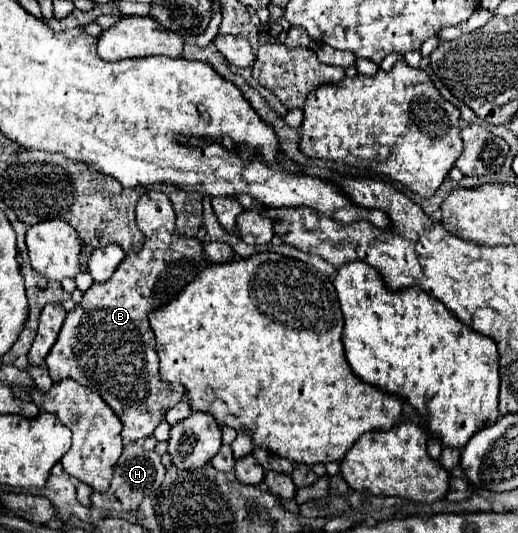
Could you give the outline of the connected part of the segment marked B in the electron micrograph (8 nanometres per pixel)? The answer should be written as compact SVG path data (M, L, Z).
M160 191L144 193L136 207L136 221L140 231L146 235L142 251L126 255L106 283L94 283L84 293L82 301L66 315L60 335L44 361L54 383L64 379L74 379L80 385L100 393L100 397L122 421L124 441L140 441L150 437L154 429L164 421L166 411L184 399L182 385L172 385L172 387L168 387L166 383L162 385L162 379L158 375L158 357L152 341L152 329L148 323L148 311L170 301L194 279L194 275L198 275L208 265L202 255L202 243L198 239L180 237L174 231L174 221L176 221L174 209L164 193Z

